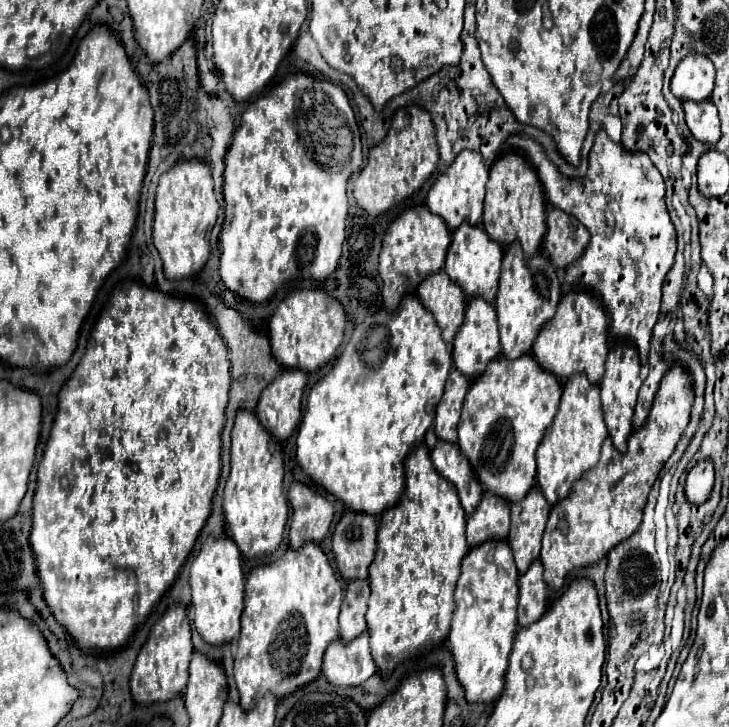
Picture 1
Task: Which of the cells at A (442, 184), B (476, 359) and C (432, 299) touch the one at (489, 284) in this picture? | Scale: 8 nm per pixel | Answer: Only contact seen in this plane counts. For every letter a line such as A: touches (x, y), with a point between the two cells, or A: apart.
A: touches (467, 221)
B: touches (481, 297)
C: touches (455, 281)

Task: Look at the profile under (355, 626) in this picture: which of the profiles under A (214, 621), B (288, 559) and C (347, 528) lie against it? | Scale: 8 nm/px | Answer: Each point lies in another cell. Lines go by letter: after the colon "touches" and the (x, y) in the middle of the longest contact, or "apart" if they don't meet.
A: apart
B: touches (339, 613)
C: touches (359, 578)

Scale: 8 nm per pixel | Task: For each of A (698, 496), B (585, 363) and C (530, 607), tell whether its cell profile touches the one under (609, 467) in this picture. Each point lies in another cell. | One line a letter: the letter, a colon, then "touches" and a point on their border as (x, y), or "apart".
A: apart
B: apart
C: touches (542, 574)

